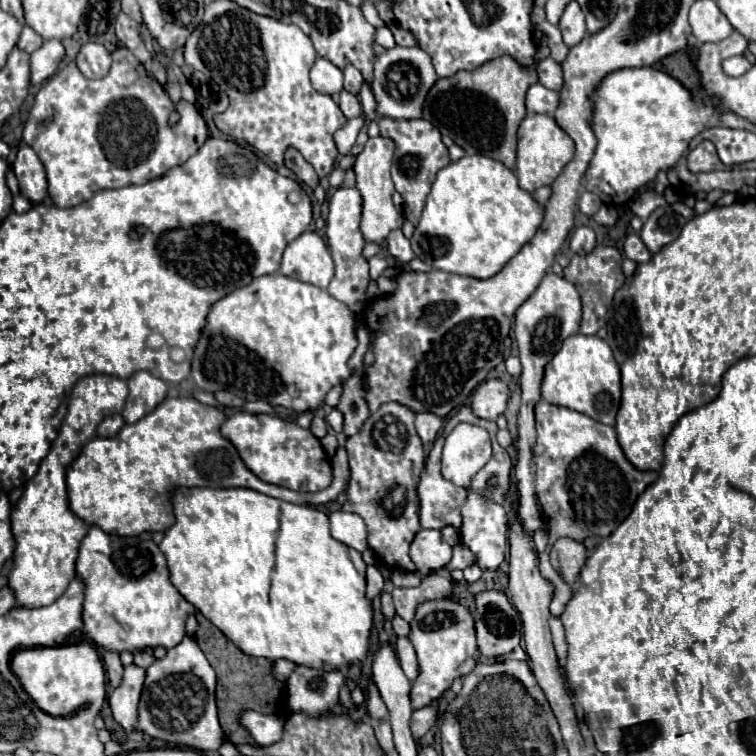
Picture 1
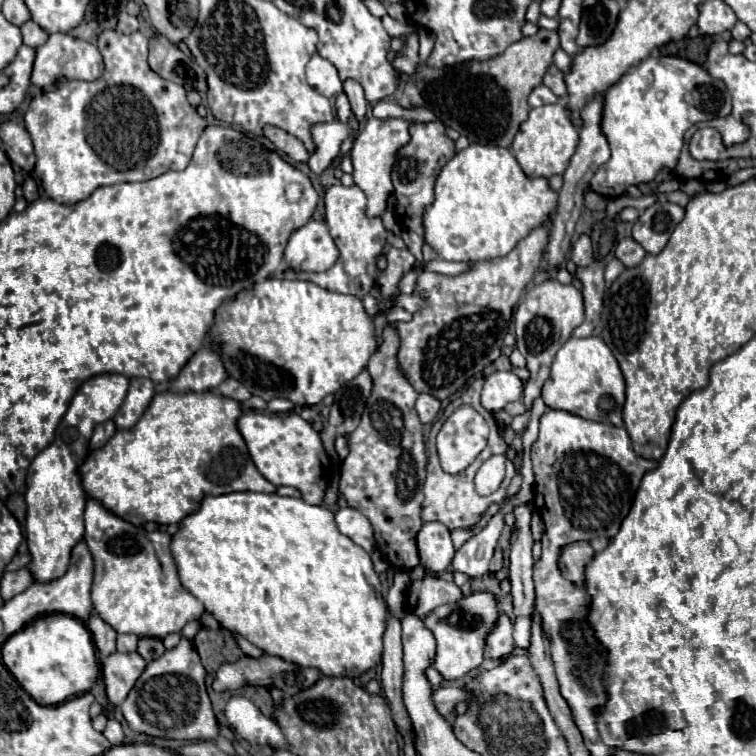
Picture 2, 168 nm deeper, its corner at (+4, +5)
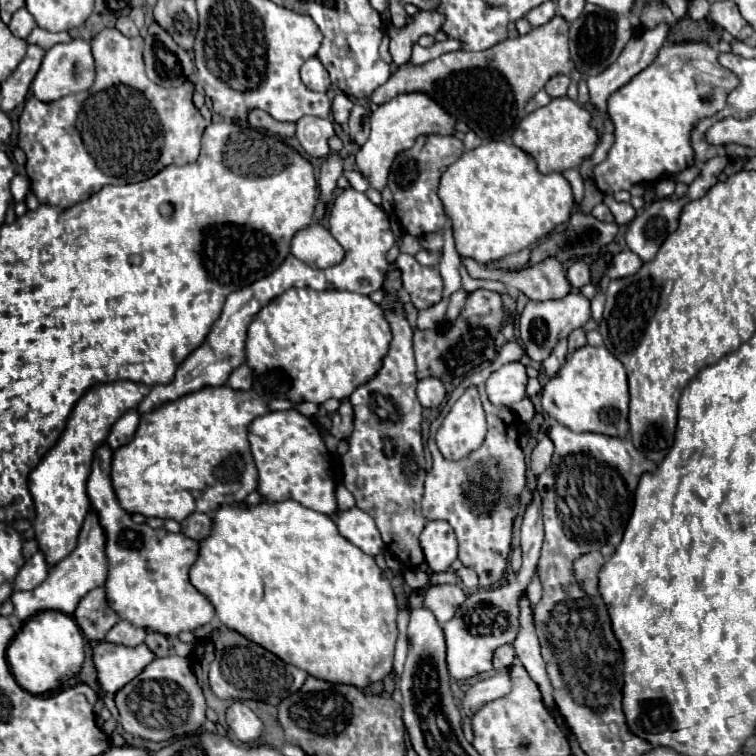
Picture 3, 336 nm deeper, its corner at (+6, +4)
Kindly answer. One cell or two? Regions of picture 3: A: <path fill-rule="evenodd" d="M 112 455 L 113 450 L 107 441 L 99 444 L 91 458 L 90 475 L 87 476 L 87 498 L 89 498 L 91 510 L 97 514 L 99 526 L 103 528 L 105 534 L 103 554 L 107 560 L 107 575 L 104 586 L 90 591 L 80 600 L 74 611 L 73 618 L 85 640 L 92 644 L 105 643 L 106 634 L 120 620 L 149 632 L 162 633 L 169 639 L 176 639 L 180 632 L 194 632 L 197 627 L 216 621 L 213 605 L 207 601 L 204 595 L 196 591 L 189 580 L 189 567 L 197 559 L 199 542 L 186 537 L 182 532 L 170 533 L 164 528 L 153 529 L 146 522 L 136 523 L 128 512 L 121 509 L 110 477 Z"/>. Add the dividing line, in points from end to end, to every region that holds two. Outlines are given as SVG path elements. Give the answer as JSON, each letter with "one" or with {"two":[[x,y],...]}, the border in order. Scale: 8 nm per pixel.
{"A":{"two":[[103,586],[102,589],[107,605],[121,619]]}}

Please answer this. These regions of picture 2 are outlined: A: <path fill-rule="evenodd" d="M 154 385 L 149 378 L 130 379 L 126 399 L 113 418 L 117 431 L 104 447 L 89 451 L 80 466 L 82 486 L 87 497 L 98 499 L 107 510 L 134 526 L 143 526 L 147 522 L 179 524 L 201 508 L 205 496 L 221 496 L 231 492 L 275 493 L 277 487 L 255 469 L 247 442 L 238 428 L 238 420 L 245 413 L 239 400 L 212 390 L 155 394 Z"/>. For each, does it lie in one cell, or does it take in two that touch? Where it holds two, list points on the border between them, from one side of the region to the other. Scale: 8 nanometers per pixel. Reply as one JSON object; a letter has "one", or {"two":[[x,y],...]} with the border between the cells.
{"A":{"two":[[155,394],[135,424],[127,429],[117,430]]}}

